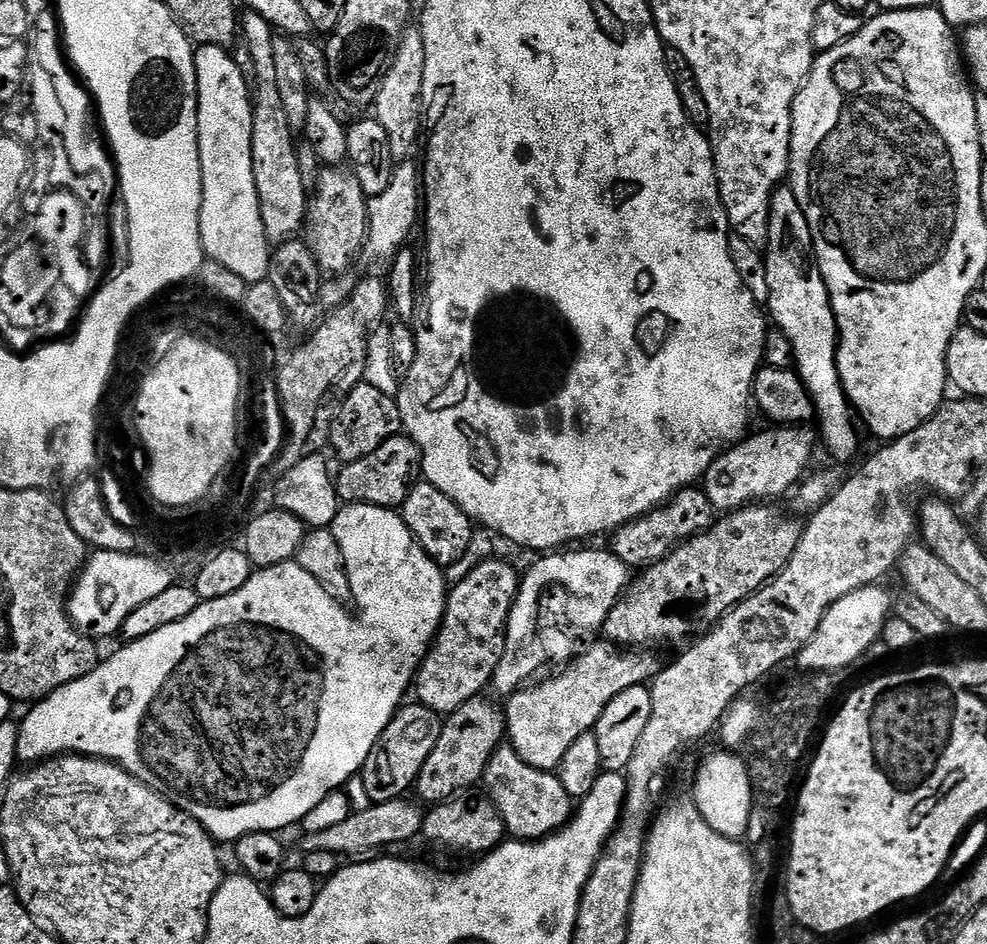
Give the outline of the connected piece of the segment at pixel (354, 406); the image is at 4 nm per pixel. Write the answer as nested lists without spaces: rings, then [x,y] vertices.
[[[367,382],[355,384],[350,394],[339,401],[334,415],[331,417],[332,429],[328,432],[328,440],[336,451],[340,462],[349,464],[358,458],[366,458],[366,454],[374,454],[382,442],[402,432],[400,422],[400,406],[395,396],[382,394],[378,386],[370,386]]]

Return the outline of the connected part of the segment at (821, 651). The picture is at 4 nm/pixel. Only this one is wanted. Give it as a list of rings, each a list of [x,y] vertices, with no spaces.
[[[869,586],[867,588],[859,588],[850,594],[846,594],[846,598],[842,598],[838,602],[834,602],[834,606],[830,606],[830,610],[822,618],[822,622],[818,626],[818,630],[814,634],[814,638],[810,642],[806,642],[806,646],[800,649],[798,653],[798,661],[800,660],[801,669],[807,670],[812,674],[836,674],[839,668],[848,668],[872,643],[879,641],[883,634],[884,624],[887,623],[889,617],[894,612],[894,596],[884,589],[884,586]]]

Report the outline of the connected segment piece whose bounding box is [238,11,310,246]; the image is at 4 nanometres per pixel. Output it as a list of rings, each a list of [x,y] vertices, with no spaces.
[[[245,11],[238,20],[238,32],[243,47],[250,50],[254,58],[258,84],[252,106],[252,165],[254,166],[254,186],[258,190],[258,206],[262,226],[269,245],[284,244],[293,239],[303,229],[304,218],[308,214],[309,189],[304,189],[304,172],[300,169],[300,160],[296,157],[296,142],[292,138],[294,130],[290,118],[286,118],[286,109],[282,107],[282,98],[278,95],[274,67],[274,42],[277,33],[272,24],[262,18],[262,14]]]

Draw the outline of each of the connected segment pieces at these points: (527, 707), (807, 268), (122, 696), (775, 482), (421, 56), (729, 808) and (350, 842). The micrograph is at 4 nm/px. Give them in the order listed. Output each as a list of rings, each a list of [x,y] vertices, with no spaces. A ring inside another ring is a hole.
[[[599,643],[593,648],[585,647],[567,667],[557,671],[560,673],[553,680],[544,680],[537,688],[525,686],[507,697],[506,740],[522,762],[543,772],[556,772],[574,738],[595,729],[602,710],[614,694],[653,679],[657,667],[652,657],[655,655]]]
[[[791,186],[777,188],[772,196],[764,261],[766,282],[770,282],[766,308],[771,319],[772,316],[776,319],[775,327],[790,338],[790,346],[794,350],[794,370],[810,394],[815,419],[820,419],[820,436],[830,455],[840,460],[852,460],[860,448],[860,436],[856,433],[854,409],[840,385],[836,361],[836,316],[832,312],[828,287],[812,251],[810,222],[806,222],[806,214],[802,214],[802,206],[798,206],[798,198],[794,198]]]
[[[350,504],[341,507],[331,531],[340,547],[343,566],[348,572],[349,586],[352,587],[352,600],[360,611],[360,620],[355,620],[343,603],[328,597],[319,582],[295,562],[253,571],[242,590],[234,590],[234,594],[226,598],[203,601],[194,610],[194,614],[182,618],[182,622],[162,626],[162,630],[154,630],[154,634],[146,638],[125,643],[125,648],[118,649],[109,660],[101,659],[92,672],[54,690],[44,699],[35,701],[29,707],[32,709],[25,714],[24,721],[18,724],[17,761],[43,762],[65,754],[108,760],[126,770],[138,782],[164,796],[187,816],[196,819],[217,842],[235,842],[251,832],[276,834],[281,831],[279,828],[299,825],[314,806],[332,792],[343,789],[343,784],[351,776],[353,779],[364,767],[370,750],[374,750],[386,726],[405,703],[404,691],[413,687],[420,662],[436,639],[436,631],[440,629],[450,591],[449,585],[444,585],[445,569],[435,564],[426,550],[422,550],[399,511],[379,508],[373,504]]]
[[[772,426],[769,429],[769,432],[760,432],[757,436],[749,435],[721,452],[704,471],[702,487],[717,513],[734,512],[737,508],[747,508],[757,502],[775,501],[775,496],[790,491],[792,487],[793,491],[809,471],[812,436],[804,432],[808,430],[800,426]]]
[[[409,26],[404,29],[400,44],[386,74],[380,79],[374,119],[386,130],[390,141],[390,154],[397,162],[409,159],[412,147],[420,136],[420,104],[424,100],[424,71],[426,70],[426,42],[419,27]]]
[[[719,750],[712,752],[700,764],[696,772],[696,785],[692,788],[691,799],[696,808],[706,818],[708,825],[718,834],[722,834],[728,840],[743,841],[747,834],[747,826],[750,816],[754,811],[754,789],[750,768],[736,757],[732,750]]]
[[[408,798],[382,802],[369,803],[368,808],[361,812],[353,811],[344,822],[332,826],[328,830],[318,830],[317,833],[307,833],[300,844],[300,852],[324,850],[339,858],[364,858],[375,848],[388,848],[391,844],[404,844],[415,836],[421,835],[424,826],[425,809],[419,803],[411,804]],[[420,808],[421,809],[420,809]],[[348,856],[348,857],[345,857]]]

